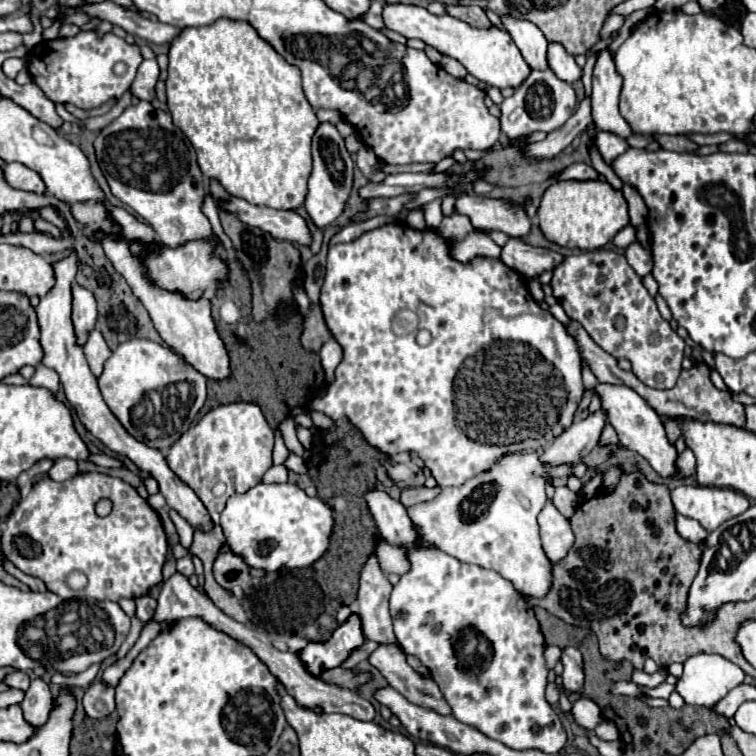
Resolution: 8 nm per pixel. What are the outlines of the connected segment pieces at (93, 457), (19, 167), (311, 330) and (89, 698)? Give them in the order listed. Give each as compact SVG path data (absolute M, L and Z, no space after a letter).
M91 453L88 460L98 466L106 468L121 468L123 463L116 457L111 457L106 454L93 454Z
M11 162L11 164L5 164L1 170L3 170L3 178L7 180L9 186L13 186L17 190L43 194L43 182L39 182L39 174L35 174L31 168L27 168L19 162Z
M311 308L303 316L303 334L301 334L301 344L305 350L319 352L321 346L331 338L331 332L325 326L323 314L317 308Z
M95 680L83 696L83 706L89 718L103 718L111 714L115 710L115 688Z

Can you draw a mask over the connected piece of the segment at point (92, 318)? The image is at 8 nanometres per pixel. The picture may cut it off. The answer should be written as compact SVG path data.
M75 284L75 290L73 290L73 326L75 326L79 346L83 346L87 342L87 336L95 328L95 322L97 322L97 304L95 304L93 294Z

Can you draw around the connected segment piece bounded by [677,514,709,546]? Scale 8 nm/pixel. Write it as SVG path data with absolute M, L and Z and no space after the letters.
M677 514L677 530L679 530L679 534L681 534L685 540L689 540L689 542L693 542L693 544L697 544L697 546L703 546L703 542L705 542L707 536L709 536L709 532L703 530L703 528L699 526L699 522L689 520L689 518L683 518L681 514Z

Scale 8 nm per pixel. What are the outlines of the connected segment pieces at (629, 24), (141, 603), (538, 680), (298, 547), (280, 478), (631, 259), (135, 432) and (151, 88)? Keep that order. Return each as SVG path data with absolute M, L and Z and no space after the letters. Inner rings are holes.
M647 8L647 10L639 10L639 12L635 12L635 14L631 14L627 20L625 20L625 24L623 24L623 28L619 30L619 34L617 34L617 38L615 38L615 42L609 46L609 52L611 54L615 54L615 50L623 44L623 40L631 34L631 30L633 30L633 26L637 24L637 22L641 22L649 12L651 12L653 8Z
M141 596L135 600L137 604L137 618L139 620L151 620L153 614L155 614L155 606L157 606L157 600L149 598L149 596Z
M371 490L367 494L369 512L383 536L391 546L401 546L407 550L407 560L411 564L409 572L393 586L389 596L389 612L393 618L393 630L403 646L403 650L415 656L431 674L433 682L439 686L453 716L477 728L485 736L503 742L515 750L535 748L547 754L557 754L567 744L567 734L561 726L557 712L545 700L547 668L545 668L545 640L539 630L539 622L531 604L495 570L481 568L477 564L467 564L449 556L437 548L423 546L407 518L407 510L401 502L393 500L385 492ZM467 628L475 628L479 634L467 634Z
M257 484L227 500L219 518L225 542L249 568L275 572L279 568L305 568L323 556L331 534L331 508L321 498L309 498L297 484Z
M281 464L281 466L271 466L265 476L263 476L263 482L287 482L287 474L289 470Z
M631 244L631 246L625 250L625 256L627 256L629 266L631 266L641 278L647 276L647 274L651 274L651 268L653 268L651 252L645 250L641 244Z
M149 340L119 344L107 358L97 384L111 414L121 426L139 442L159 450L169 448L189 430L207 396L207 380L201 374L195 374L195 370L191 370L183 358L171 354L167 346Z
M143 60L141 66L137 68L137 76L131 84L131 92L133 96L137 96L139 100L151 100L155 96L155 84L159 78L160 69L157 66L157 60Z

